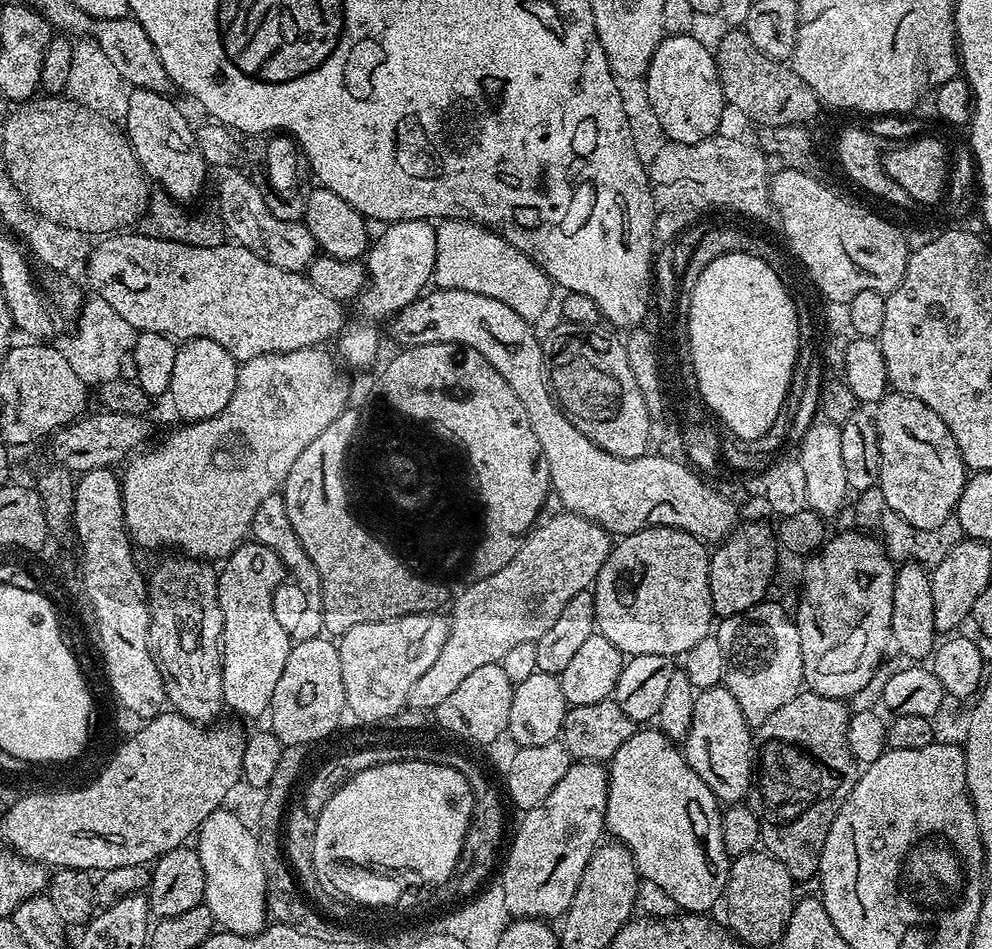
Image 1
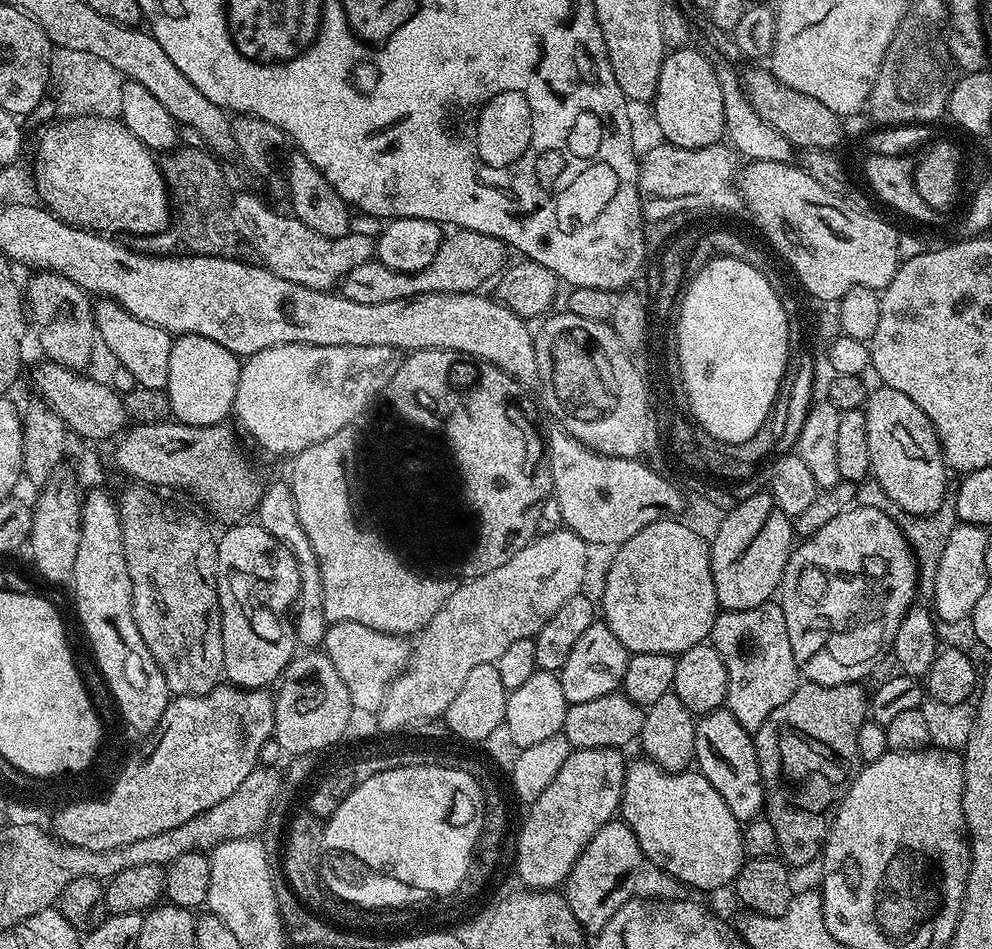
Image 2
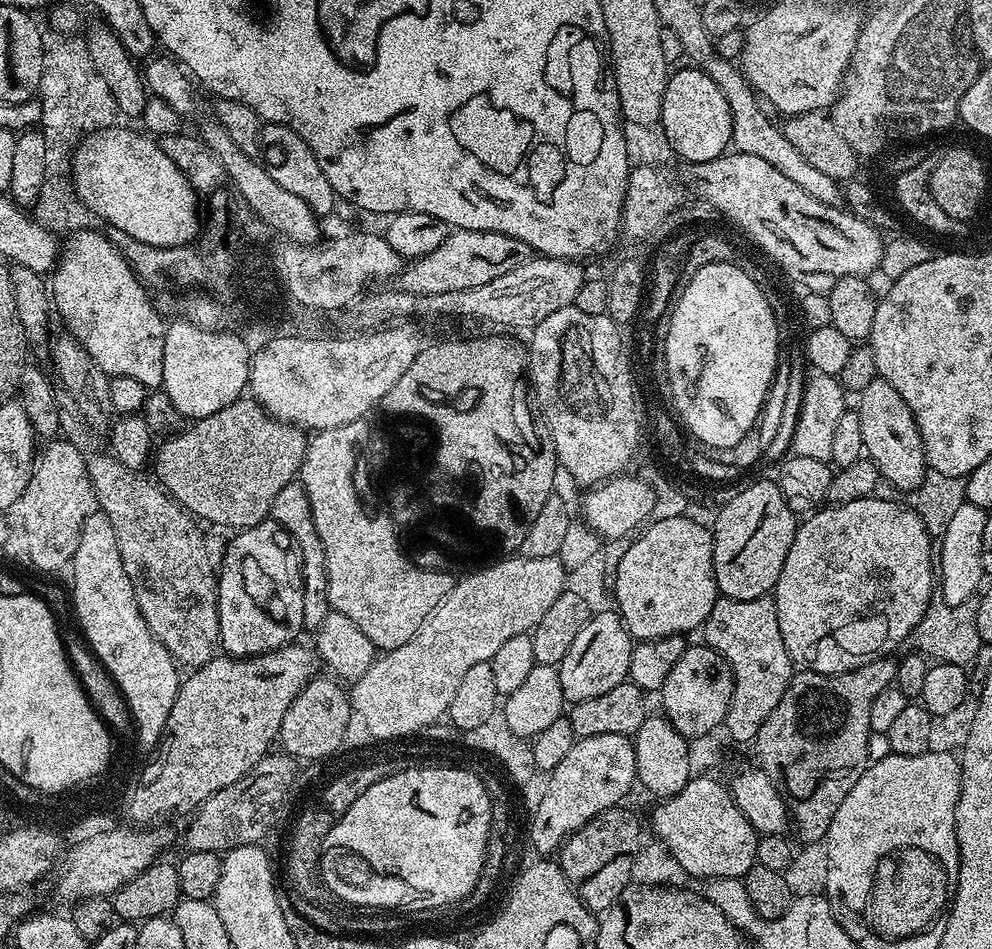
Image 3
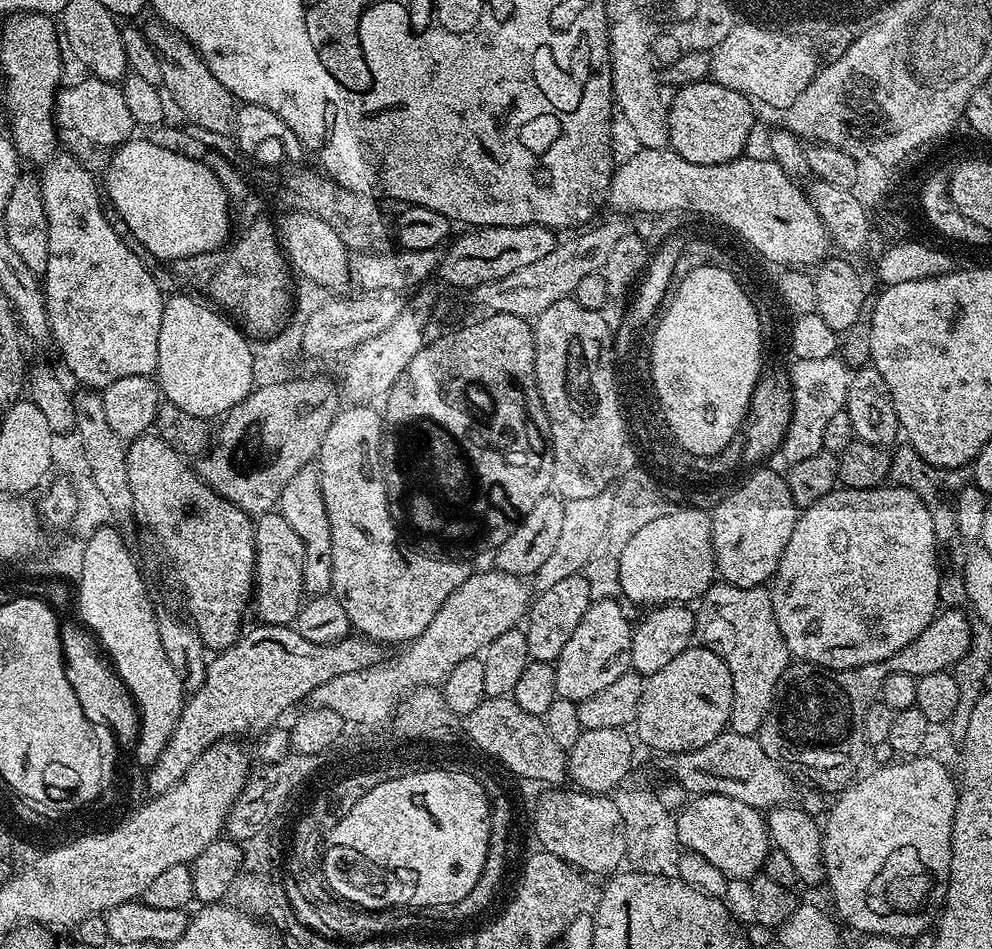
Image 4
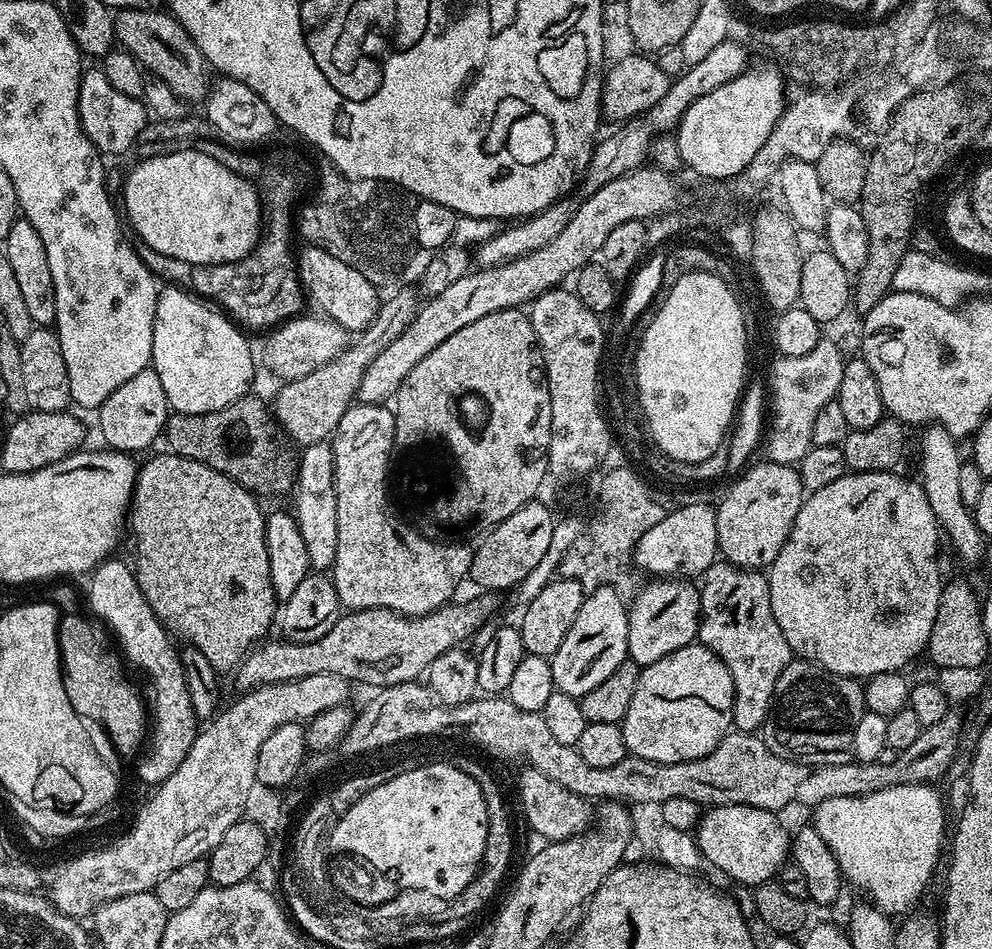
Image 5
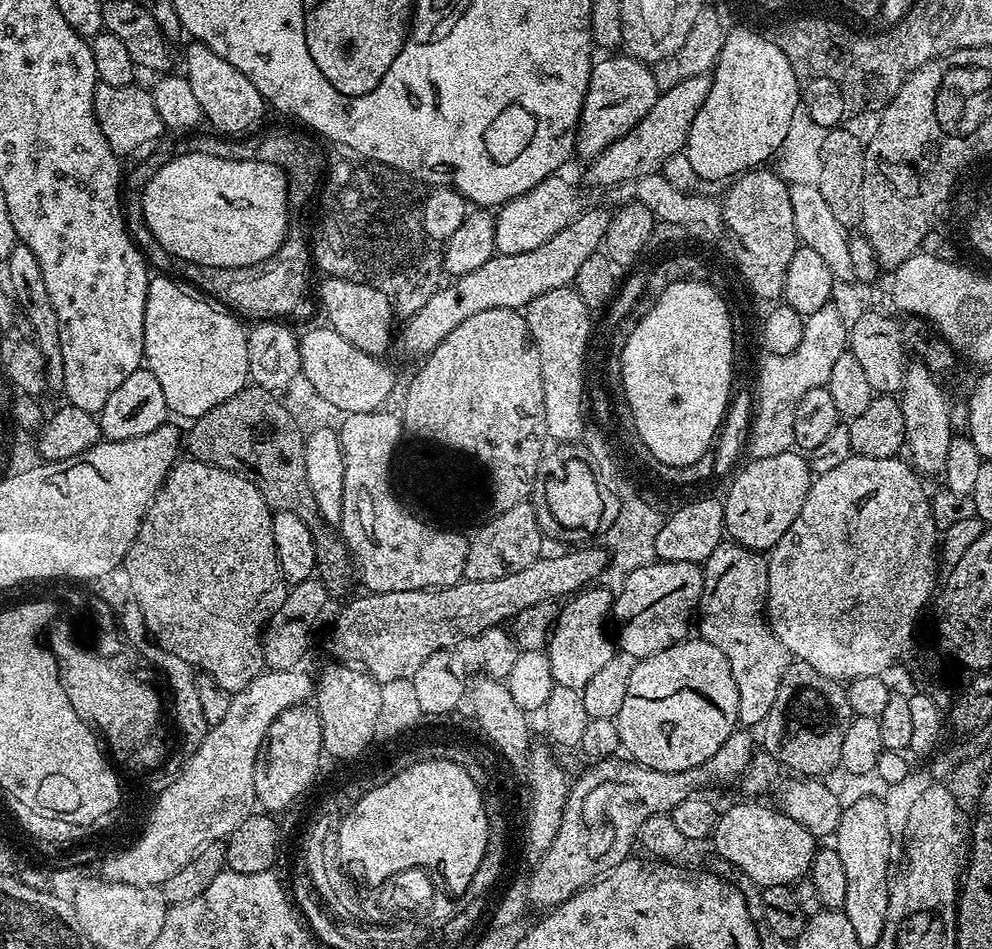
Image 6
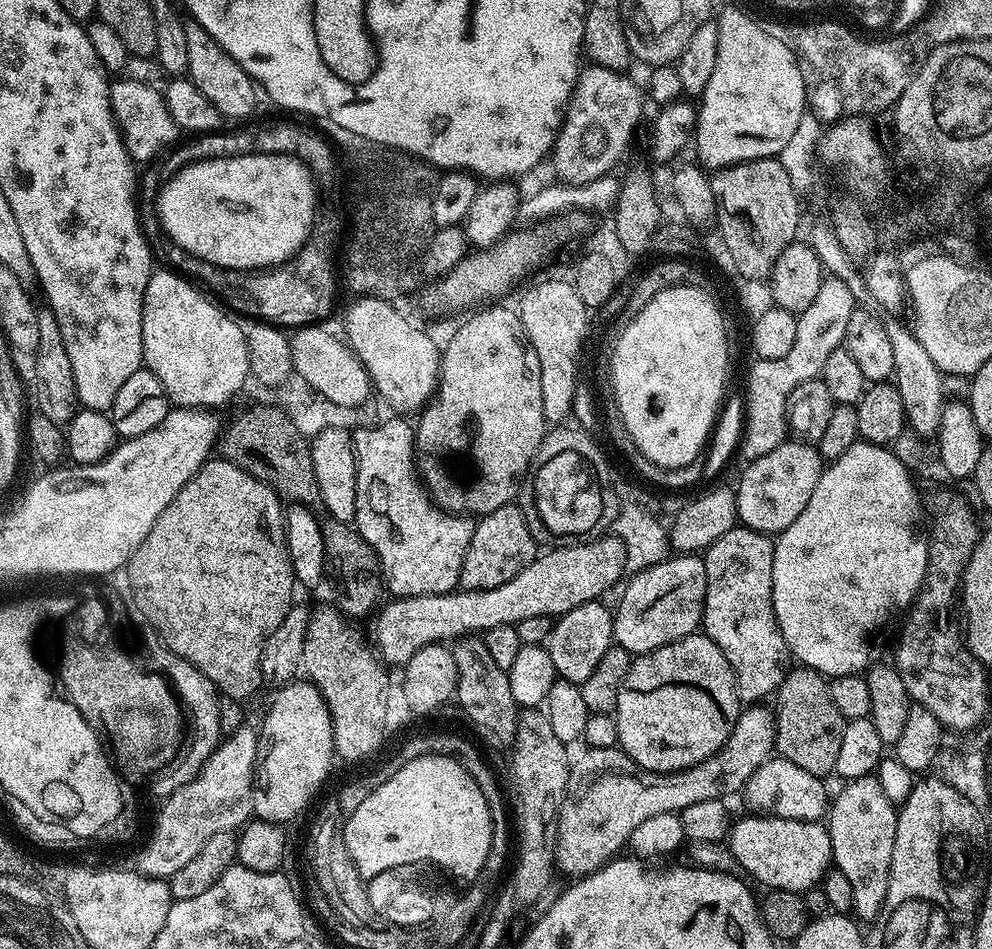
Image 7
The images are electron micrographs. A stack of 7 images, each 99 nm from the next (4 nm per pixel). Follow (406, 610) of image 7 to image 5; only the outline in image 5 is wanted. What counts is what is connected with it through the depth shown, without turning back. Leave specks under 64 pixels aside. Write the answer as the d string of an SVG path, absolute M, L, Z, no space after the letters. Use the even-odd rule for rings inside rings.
M449 602L427 612L425 616L400 616L385 608L370 610L348 610L314 642L294 642L283 638L268 638L245 656L240 667L235 669L236 684L240 690L260 688L263 684L277 684L298 678L310 678L310 674L338 674L349 682L370 683L373 689L390 687L391 684L419 681L428 668L446 650L463 645L482 624L482 615L472 604Z

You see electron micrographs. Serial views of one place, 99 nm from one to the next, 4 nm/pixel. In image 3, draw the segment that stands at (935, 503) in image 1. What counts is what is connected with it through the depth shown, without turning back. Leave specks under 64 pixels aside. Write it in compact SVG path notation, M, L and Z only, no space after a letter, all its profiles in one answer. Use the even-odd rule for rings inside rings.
M879 378L862 389L858 399L860 405L855 405L854 411L862 422L862 442L867 459L876 464L879 475L889 480L895 489L915 490L924 480L926 461L924 443L910 406L902 402L902 394L898 394L890 382Z

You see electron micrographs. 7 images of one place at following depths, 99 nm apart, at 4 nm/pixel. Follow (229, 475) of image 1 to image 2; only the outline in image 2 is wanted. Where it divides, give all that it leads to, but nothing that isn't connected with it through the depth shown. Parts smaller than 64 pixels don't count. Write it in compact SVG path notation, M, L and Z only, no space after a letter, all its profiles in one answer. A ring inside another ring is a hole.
M279 344L258 350L240 365L238 390L232 403L235 423L238 428L240 423L239 431L244 431L262 451L272 456L295 457L296 453L338 434L338 430L361 415L364 407L383 393L400 362L397 349L390 346Z

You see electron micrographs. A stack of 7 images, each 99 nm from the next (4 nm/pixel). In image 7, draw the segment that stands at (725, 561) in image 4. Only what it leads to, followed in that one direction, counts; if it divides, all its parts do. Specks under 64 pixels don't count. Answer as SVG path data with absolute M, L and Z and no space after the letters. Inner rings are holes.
M795 438L779 444L770 454L743 465L740 485L735 485L736 515L745 528L765 534L779 534L802 514L822 471L822 457L815 447Z

